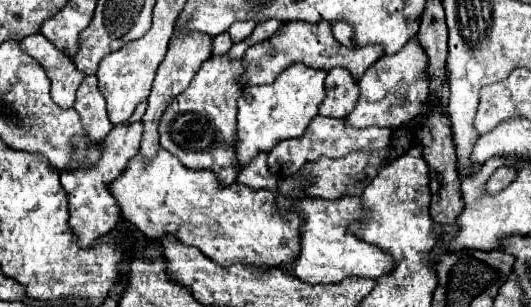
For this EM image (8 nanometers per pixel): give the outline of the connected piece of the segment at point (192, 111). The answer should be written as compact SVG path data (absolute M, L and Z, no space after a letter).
M227 54L211 56L195 74L191 86L169 104L159 124L161 146L167 152L193 170L213 170L223 186L233 184L241 170L233 140L237 140L237 100L243 94L243 74L243 60L233 60Z

